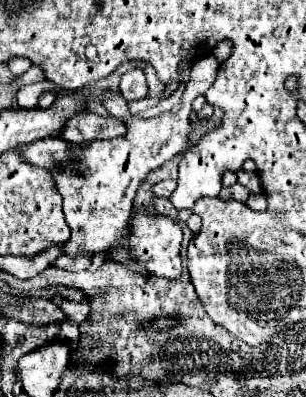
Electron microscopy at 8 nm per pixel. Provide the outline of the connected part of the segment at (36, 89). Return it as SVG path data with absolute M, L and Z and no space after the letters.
M41 81L41 83L33 83L33 85L25 85L16 93L16 100L19 103L19 107L25 107L25 109L33 109L37 105L37 99L43 91L49 91L49 89L55 89L57 85L51 83L51 81Z

